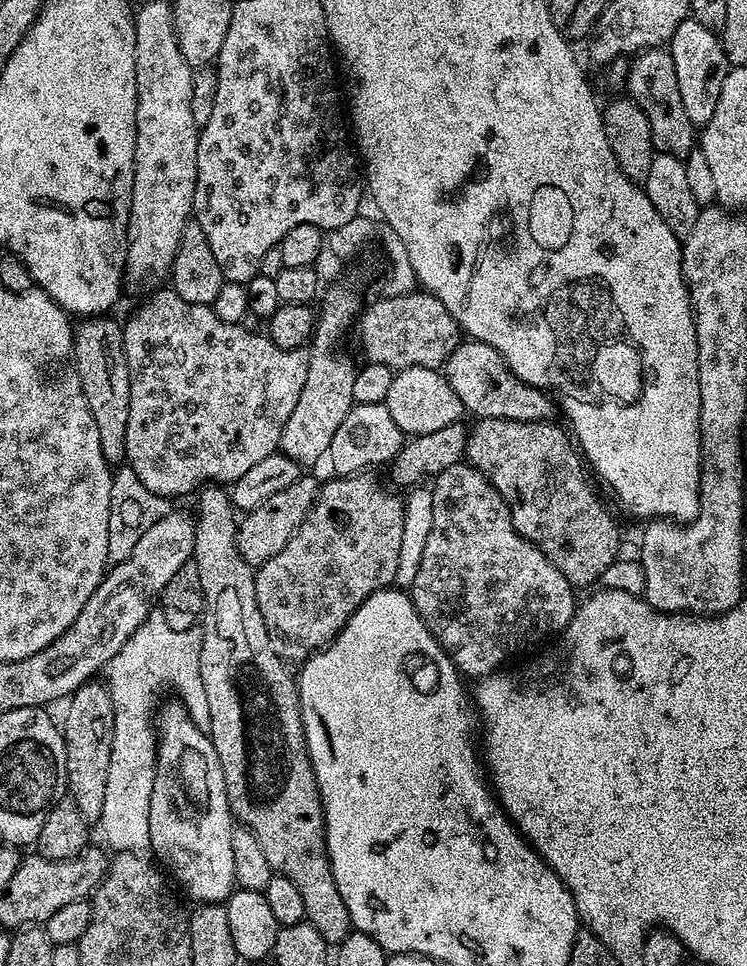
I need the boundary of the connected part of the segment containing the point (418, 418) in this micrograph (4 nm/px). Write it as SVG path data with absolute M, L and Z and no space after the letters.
M428 367L399 369L394 375L385 400L390 414L408 436L421 436L457 423L465 413L461 398L454 393L449 380L441 371Z

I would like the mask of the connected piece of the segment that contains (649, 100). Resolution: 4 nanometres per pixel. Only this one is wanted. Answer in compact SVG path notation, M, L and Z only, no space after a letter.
M663 47L649 48L637 55L629 66L627 95L639 106L650 122L652 147L657 153L686 158L694 150L698 140L697 129L682 106L682 94L678 91L678 74L674 70L671 51Z

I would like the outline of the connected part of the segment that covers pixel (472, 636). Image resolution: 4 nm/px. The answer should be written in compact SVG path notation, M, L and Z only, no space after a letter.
M461 462L439 472L434 478L434 483L430 489L433 494L433 525L430 527L429 537L426 538L425 549L422 550L421 565L418 566L418 574L415 575L414 582L410 587L410 595L412 604L416 608L416 613L424 619L424 624L430 630L430 634L444 647L445 652L448 653L449 658L456 665L457 669L465 677L479 678L486 676L490 672L497 671L503 665L500 663L507 656L512 656L515 652L522 651L527 644L532 644L535 640L540 640L543 636L550 635L551 632L556 632L555 634L563 633L566 625L572 621L572 615L576 613L578 607L578 600L572 597L574 595L572 584L564 577L562 570L558 570L558 566L554 566L554 562L550 562L546 558L546 554L541 548L530 543L522 534L518 534L518 530L512 521L512 512L508 509L508 503L500 497L500 491L492 485L491 480L487 480L471 464Z

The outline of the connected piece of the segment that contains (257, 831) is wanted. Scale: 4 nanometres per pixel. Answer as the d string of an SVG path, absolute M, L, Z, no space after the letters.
M208 486L199 496L200 516L196 520L192 559L198 566L204 595L200 673L202 686L206 686L206 703L210 705L210 726L206 731L222 762L232 818L239 827L247 828L258 838L258 846L262 846L273 873L290 878L290 882L298 886L307 923L315 926L328 945L339 946L353 931L352 916L346 910L346 902L342 902L342 894L338 894L330 866L324 837L324 807L304 741L304 724L300 720L300 689L293 673L292 676L288 673L289 665L270 646L256 601L253 565L247 564L236 549L238 516L235 516L231 495L223 487Z

